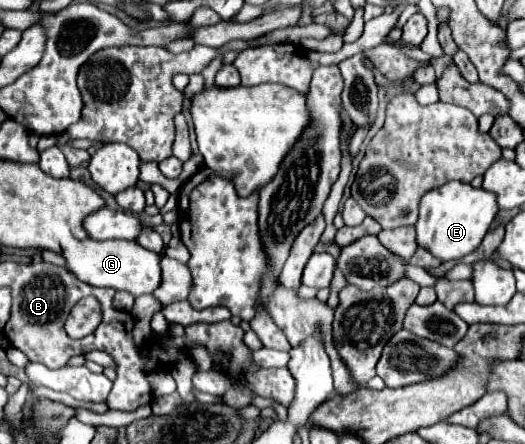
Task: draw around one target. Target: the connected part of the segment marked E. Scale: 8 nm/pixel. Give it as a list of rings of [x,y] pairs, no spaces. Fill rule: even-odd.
[[[461,181],[445,183],[443,187],[429,191],[421,199],[421,213],[415,225],[417,245],[427,249],[431,255],[435,255],[441,261],[461,259],[473,253],[481,245],[497,211],[499,207],[493,193],[485,189],[473,189],[471,185]]]

